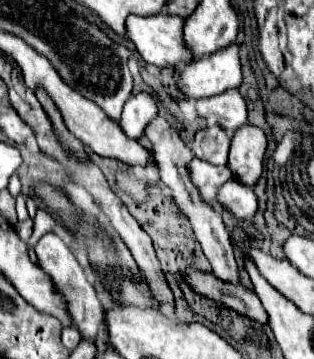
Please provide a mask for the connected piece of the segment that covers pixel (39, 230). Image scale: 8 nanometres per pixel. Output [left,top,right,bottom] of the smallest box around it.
[29,209,58,247]

